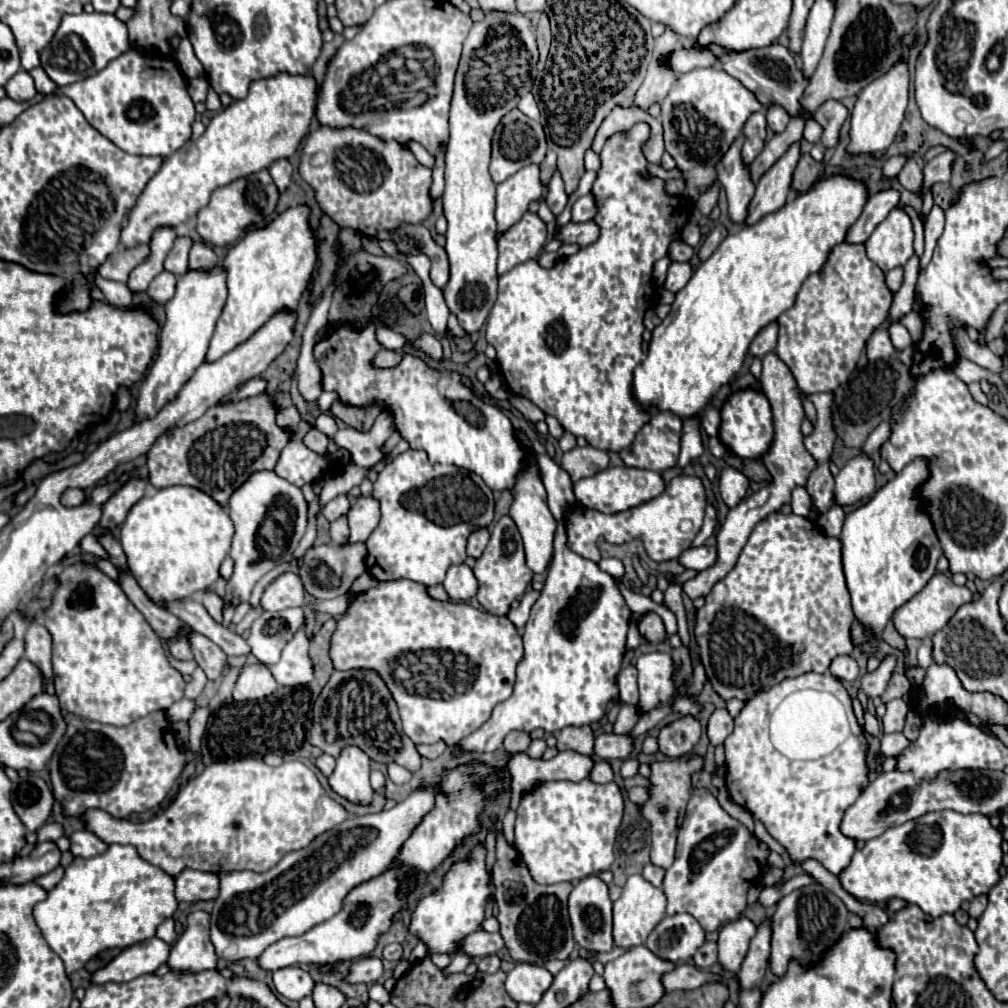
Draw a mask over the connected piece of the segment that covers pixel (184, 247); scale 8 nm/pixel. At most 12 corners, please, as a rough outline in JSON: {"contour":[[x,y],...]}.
{"contour":[[176,238],[164,268],[176,276],[188,270],[192,238]]}

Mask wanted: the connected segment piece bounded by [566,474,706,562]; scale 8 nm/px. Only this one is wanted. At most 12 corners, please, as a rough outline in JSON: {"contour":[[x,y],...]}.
{"contour":[[676,476],[670,494],[620,514],[574,506],[568,548],[598,558],[594,544],[634,538],[674,560],[702,528],[698,476]]}

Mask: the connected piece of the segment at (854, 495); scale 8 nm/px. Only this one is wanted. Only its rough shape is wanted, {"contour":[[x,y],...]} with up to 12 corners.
{"contour":[[862,450],[836,476],[836,504],[874,492],[874,462]]}

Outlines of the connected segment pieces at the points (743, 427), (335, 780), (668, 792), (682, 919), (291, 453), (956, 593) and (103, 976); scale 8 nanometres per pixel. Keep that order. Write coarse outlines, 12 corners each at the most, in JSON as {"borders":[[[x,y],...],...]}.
{"borders":[[[760,390],[722,406],[720,440],[742,458],[772,442],[772,410]],[[346,746],[328,776],[346,800],[368,804],[374,794],[370,758]],[[700,754],[650,764],[650,860],[674,862]],[[690,914],[666,916],[646,946],[662,960],[690,960],[706,932]],[[288,442],[274,472],[296,486],[326,468],[302,442]],[[936,572],[892,622],[904,638],[928,638],[972,602],[966,586]],[[148,938],[124,948],[90,984],[128,982],[156,972],[170,946]]]}

